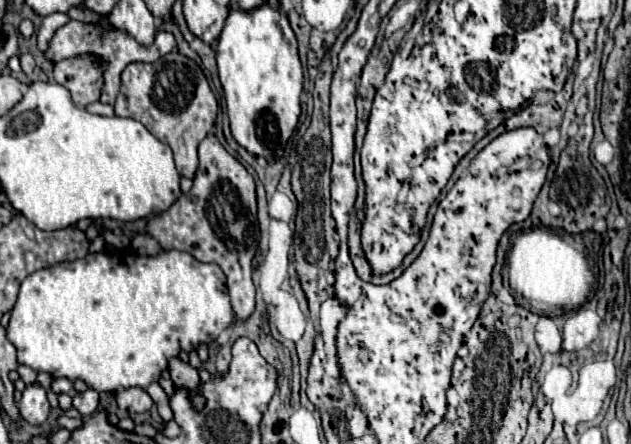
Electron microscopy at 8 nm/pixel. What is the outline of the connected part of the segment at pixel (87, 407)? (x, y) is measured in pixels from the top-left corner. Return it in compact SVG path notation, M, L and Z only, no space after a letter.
M86 390L82 394L76 394L74 396L74 408L82 414L82 416L90 416L98 410L98 392L96 390Z

